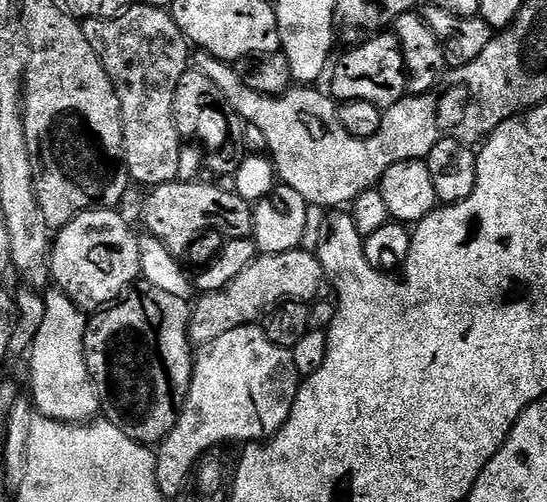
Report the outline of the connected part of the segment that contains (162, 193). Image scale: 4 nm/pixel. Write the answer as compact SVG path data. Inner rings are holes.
M178 180L152 187L146 194L141 206L144 233L158 238L174 256L181 256L204 230L222 230L229 238L248 238L253 233L253 206L240 193L232 194L221 186Z

